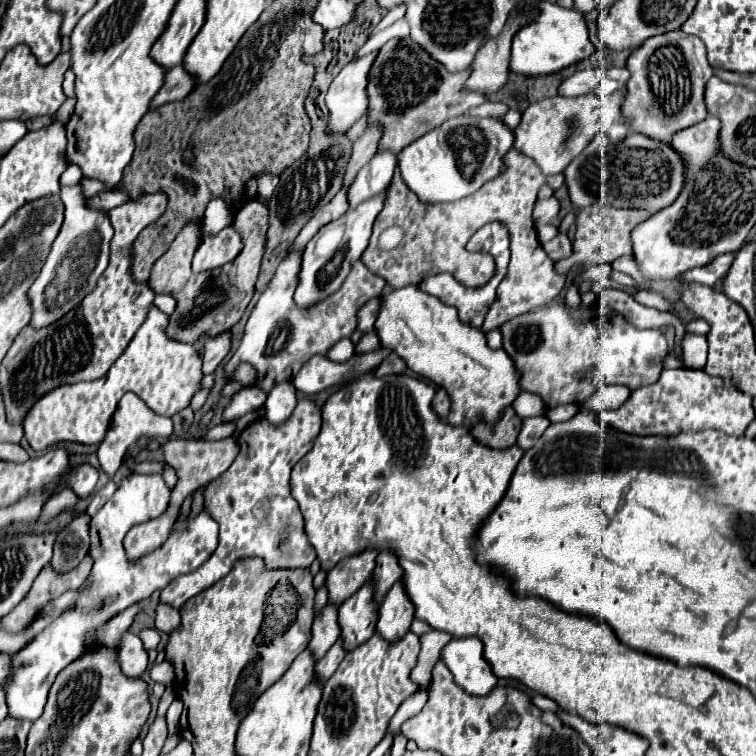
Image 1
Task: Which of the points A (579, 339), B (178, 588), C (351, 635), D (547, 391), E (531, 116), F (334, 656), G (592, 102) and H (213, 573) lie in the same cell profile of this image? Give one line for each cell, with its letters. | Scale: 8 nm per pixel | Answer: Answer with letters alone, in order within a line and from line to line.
A D
B H
C
E G
F

